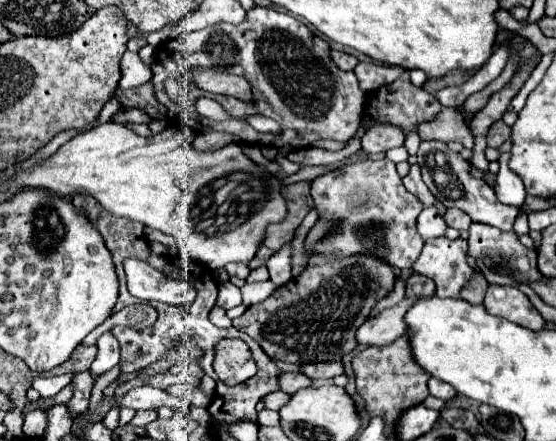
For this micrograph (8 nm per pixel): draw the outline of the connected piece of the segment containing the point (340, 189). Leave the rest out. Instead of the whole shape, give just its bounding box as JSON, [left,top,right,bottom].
[311,158,423,269]

